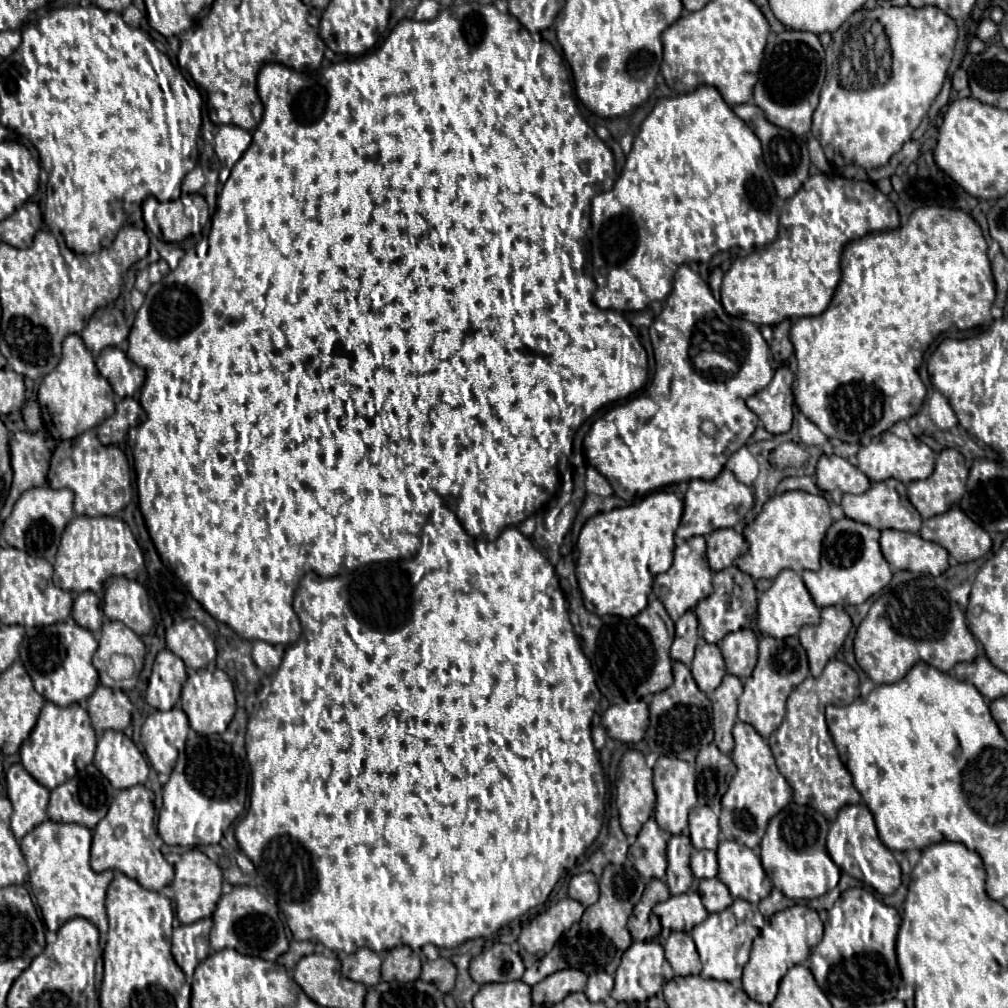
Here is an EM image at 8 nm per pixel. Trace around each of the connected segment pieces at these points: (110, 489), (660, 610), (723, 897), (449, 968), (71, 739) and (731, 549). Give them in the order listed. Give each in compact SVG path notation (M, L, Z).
M87 431L73 441L61 441L57 445L51 457L47 481L51 489L71 489L75 493L75 513L87 517L119 513L131 501L134 493L125 453L117 447L101 445L95 431Z
M658 599L649 601L647 609L631 619L605 615L595 655L601 681L611 689L611 693L617 689L627 701L645 699L647 695L667 689L673 683L669 652L674 637L674 622Z
M717 877L715 879L701 879L699 895L701 895L703 905L709 913L721 913L733 901L729 889Z
M439 957L437 961L425 961L423 963L421 979L433 983L443 993L451 993L453 991L455 977L457 977L457 969L449 959Z
M45 703L39 721L29 735L29 739L21 745L21 763L23 767L47 789L55 789L63 783L67 783L79 769L85 769L93 761L95 753L95 743L97 735L91 727L89 715L83 707L71 705L67 709L55 705L55 703Z
M715 529L705 537L707 541L707 561L711 571L719 571L729 567L739 555L747 553L749 545L741 533L733 529Z

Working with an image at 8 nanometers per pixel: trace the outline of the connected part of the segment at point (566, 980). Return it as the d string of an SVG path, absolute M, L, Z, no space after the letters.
M563 969L559 973L549 975L541 983L533 987L533 1003L559 1003L567 993L583 991L587 985L587 975L577 969Z

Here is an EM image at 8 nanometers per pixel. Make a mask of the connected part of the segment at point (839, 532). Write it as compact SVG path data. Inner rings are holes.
M839 519L827 529L823 539L823 555L819 571L803 571L803 581L817 607L847 607L861 605L871 595L879 593L891 581L891 567L879 549L879 529L857 523L853 519Z

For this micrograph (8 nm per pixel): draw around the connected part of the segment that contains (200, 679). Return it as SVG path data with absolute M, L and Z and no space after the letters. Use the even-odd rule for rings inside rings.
M217 667L191 671L187 677L187 683L183 685L181 705L183 705L183 711L187 713L191 729L195 729L199 735L223 733L235 715L235 691L229 675Z

